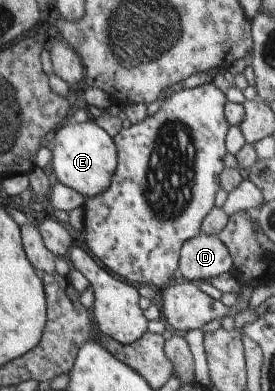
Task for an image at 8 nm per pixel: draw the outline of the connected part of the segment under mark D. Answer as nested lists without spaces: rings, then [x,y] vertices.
[[[201,233],[182,247],[178,276],[199,283],[228,274],[233,266],[233,255],[221,236]]]

